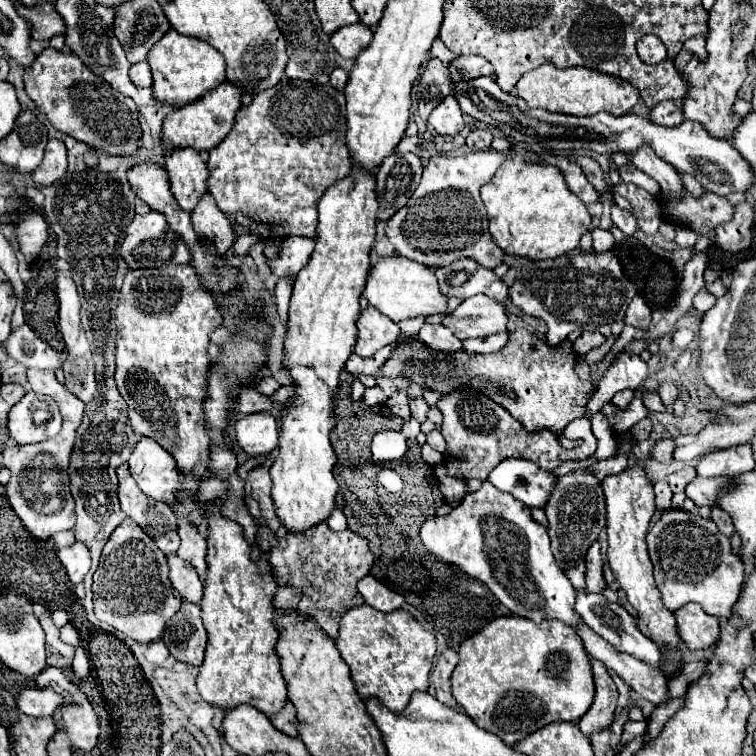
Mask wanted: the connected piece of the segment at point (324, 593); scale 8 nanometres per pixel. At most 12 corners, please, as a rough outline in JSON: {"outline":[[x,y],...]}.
{"outline":[[327,523],[277,529],[269,561],[297,613],[337,639],[373,553]]}

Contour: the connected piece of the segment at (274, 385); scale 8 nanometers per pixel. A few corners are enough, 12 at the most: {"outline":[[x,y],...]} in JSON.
{"outline":[[261,377],[255,385],[259,393],[275,393],[281,383],[275,377]]}

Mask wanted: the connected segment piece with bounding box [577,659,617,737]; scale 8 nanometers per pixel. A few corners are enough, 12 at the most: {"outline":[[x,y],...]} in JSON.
{"outline":[[597,659],[595,701],[577,723],[583,735],[613,723],[617,687]]}

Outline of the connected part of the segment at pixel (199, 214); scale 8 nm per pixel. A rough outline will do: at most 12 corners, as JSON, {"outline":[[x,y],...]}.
{"outline":[[205,193],[191,213],[193,229],[225,255],[235,233]]}

